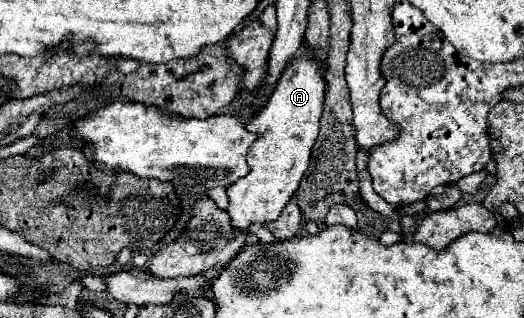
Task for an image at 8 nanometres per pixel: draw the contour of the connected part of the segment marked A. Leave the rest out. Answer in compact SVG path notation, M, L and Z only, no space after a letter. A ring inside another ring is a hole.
M304 53L288 69L284 69L268 103L246 125L246 129L256 133L258 139L248 149L250 173L230 185L226 191L230 201L226 209L232 225L230 237L246 233L254 223L264 225L276 221L276 217L280 217L282 209L300 187L300 181L310 163L312 145L318 137L324 91L326 83L322 79L320 65L316 65L316 59L312 55Z

